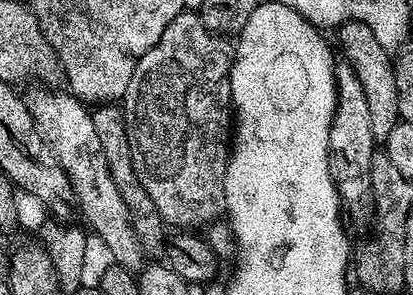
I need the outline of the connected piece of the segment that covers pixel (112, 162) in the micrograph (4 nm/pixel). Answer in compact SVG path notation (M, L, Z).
M115 103L96 106L91 111L93 129L101 140L101 153L105 153L105 165L109 165L109 177L113 177L113 185L117 185L117 193L121 193L121 201L125 201L125 209L129 211L133 233L139 238L144 252L151 253L164 246L163 230L165 224L161 213L157 213L157 205L153 205L149 193L145 193L145 185L141 185L137 177L137 169L133 169L133 153L129 149L129 133L125 129L123 108Z

